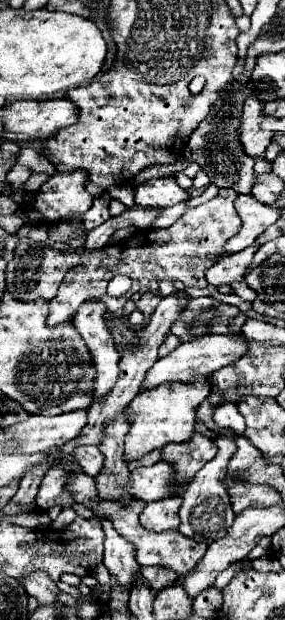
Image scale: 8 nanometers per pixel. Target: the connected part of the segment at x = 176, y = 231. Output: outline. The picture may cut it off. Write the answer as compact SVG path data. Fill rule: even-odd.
M219 189L219 193L193 209L187 209L171 227L167 229L145 229L145 231L137 231L131 239L127 241L119 241L115 245L107 245L99 251L83 251L81 253L81 263L77 267L73 267L61 287L59 293L53 301L49 301L51 305L51 313L47 323L59 325L59 323L67 323L75 317L79 305L83 301L103 301L107 305L107 323L109 329L117 341L117 349L119 353L125 353L125 343L137 339L135 331L129 331L125 327L123 321L123 307L125 301L137 293L143 285L149 285L151 281L161 281L161 279L177 279L183 281L185 285L195 285L195 287L207 287L205 281L205 269L209 269L213 263L217 263L221 259L221 249L223 245L237 235L237 231L241 229L241 219L235 211L235 197L237 193L233 189ZM117 275L129 275L133 279L133 287L127 295L123 297L109 297L107 295L107 283Z

